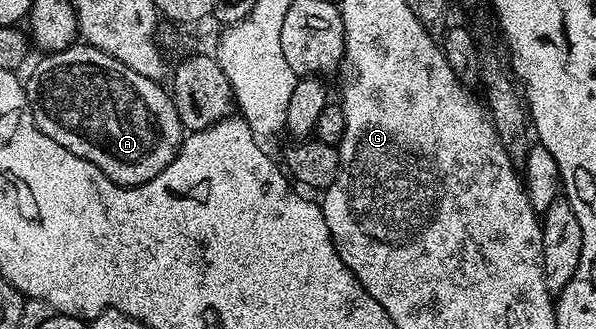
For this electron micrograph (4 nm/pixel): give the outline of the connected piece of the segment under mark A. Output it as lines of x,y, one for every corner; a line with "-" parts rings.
76,42
70,48
62,48
59,52
52,52
44,55
42,58
44,60
36,62
35,69
31,72
31,77
26,77
25,87
27,90
27,100
31,104
31,112
35,115
37,126
45,134
49,134
49,138
53,138
53,142
65,146
65,150
69,150
89,162
93,162
112,182
124,186
149,182
149,178
157,178
157,174
161,174
161,170
165,170
165,166
169,166
169,162
173,162
173,158
179,152
180,144
183,143
185,131
178,120
177,110
174,109
174,102
170,91
164,86
162,88
162,83
159,80
150,80
147,76
137,74
137,70
129,70
129,66
117,62
117,58
92,48
86,42

